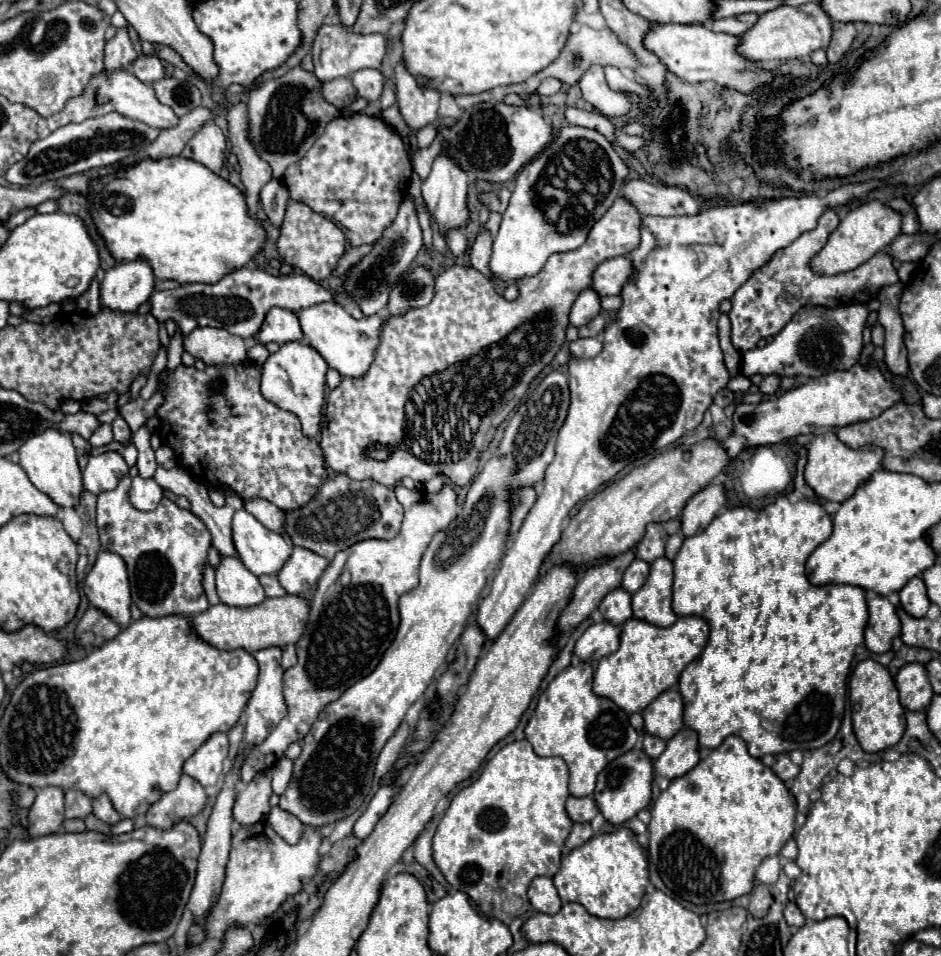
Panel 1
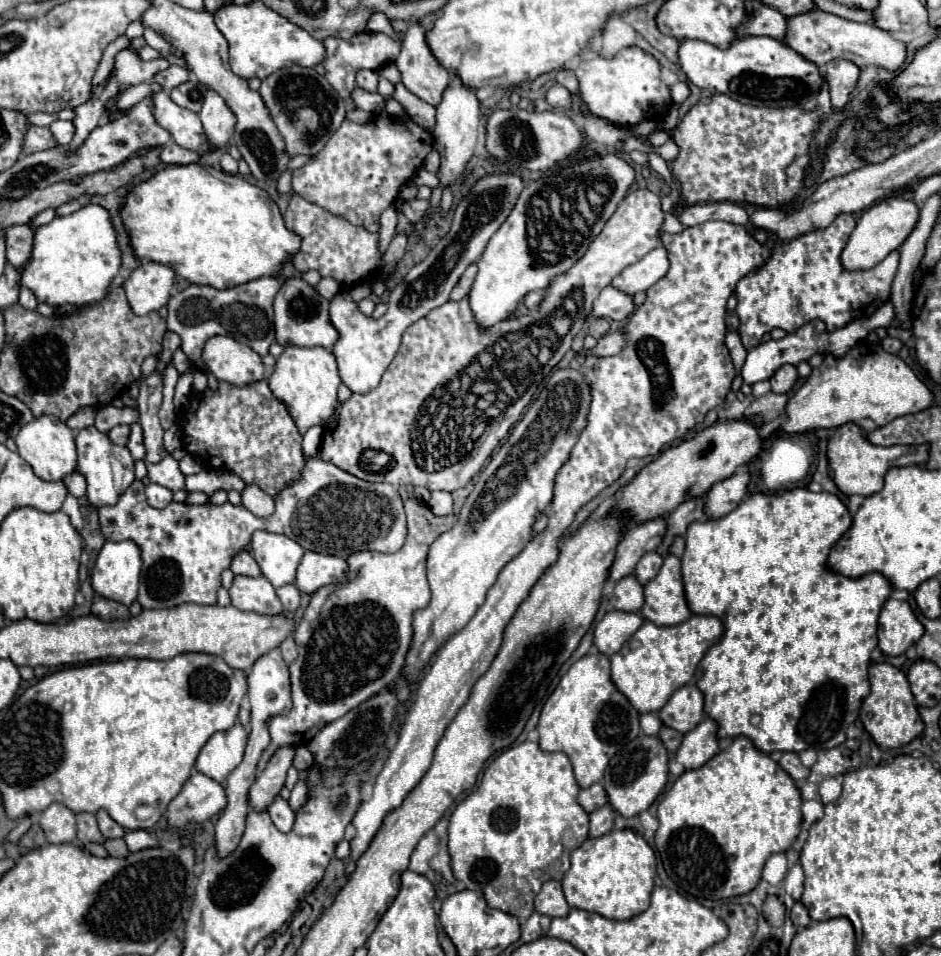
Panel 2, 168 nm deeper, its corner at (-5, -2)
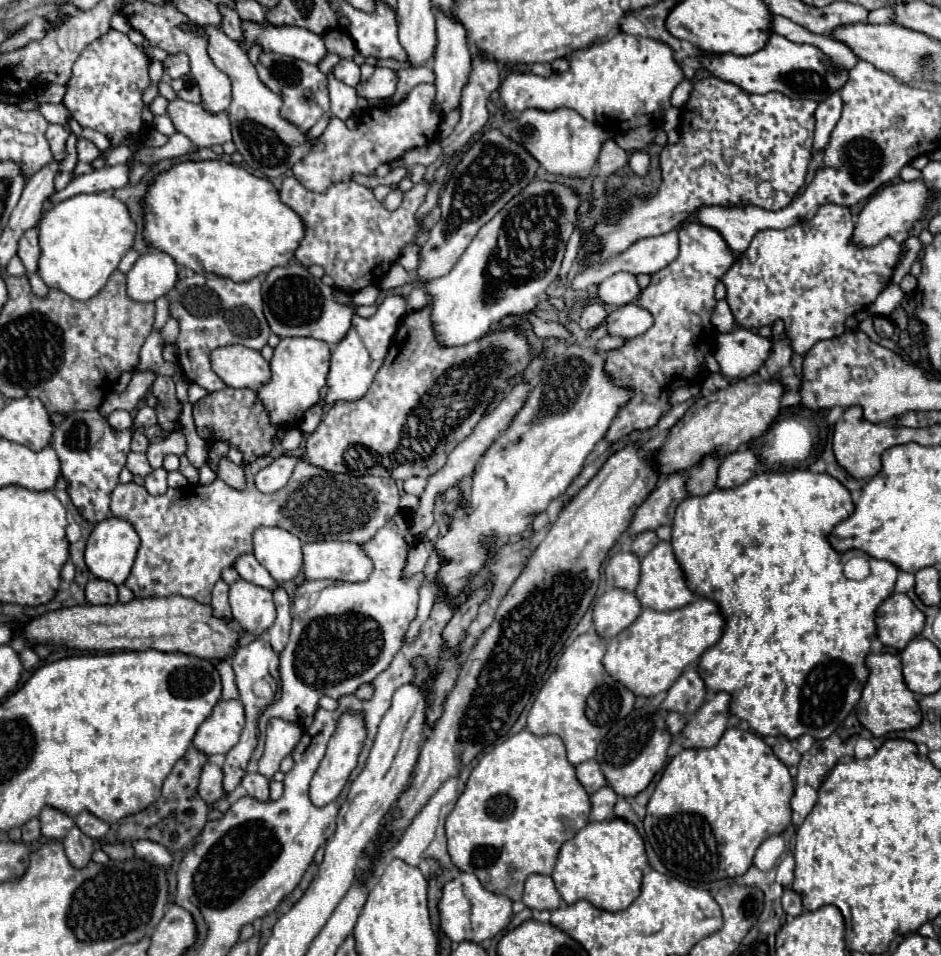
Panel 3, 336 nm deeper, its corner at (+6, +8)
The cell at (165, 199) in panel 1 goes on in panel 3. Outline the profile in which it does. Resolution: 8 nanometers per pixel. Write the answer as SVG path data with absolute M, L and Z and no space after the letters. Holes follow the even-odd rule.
M214 159L214 161L184 161L184 163L174 165L170 171L160 173L158 179L150 185L150 189L148 189L146 197L144 197L144 221L146 221L146 225L144 225L144 239L146 239L148 245L168 253L178 265L190 267L196 273L216 273L216 275L228 277L232 281L248 281L252 277L268 273L270 269L274 269L278 265L286 265L294 257L294 251L296 251L296 247L300 245L300 241L302 241L302 237L306 233L306 225L304 225L302 217L280 201L278 189L272 185L270 179L256 177L256 175L248 173L246 169L242 169L238 165L232 165L232 163L226 163L226 161L218 161L218 159Z

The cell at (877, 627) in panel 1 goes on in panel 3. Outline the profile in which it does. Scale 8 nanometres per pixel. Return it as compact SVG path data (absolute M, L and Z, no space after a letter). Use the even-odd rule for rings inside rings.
M894 593L878 609L878 639L886 647L902 651L912 639L920 637L924 621L924 613L914 605L914 601L908 595Z

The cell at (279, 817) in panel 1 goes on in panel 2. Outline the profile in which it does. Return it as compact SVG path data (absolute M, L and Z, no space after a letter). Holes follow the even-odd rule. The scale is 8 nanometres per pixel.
M277 797L271 803L271 807L267 809L267 813L271 815L271 821L275 823L275 827L279 831L283 831L283 833L289 833L291 831L293 823L295 823L295 813L291 811L291 807L289 807L287 801L283 801L281 797Z

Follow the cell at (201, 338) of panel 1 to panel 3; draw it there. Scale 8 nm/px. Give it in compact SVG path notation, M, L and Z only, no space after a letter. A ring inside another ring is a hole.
M242 345L220 347L212 353L214 373L234 389L258 389L270 381L268 361Z

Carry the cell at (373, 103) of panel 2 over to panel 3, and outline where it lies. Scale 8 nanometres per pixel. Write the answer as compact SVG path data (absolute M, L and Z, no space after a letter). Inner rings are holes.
M378 67L366 83L360 83L356 87L356 91L358 91L358 95L362 95L366 99L388 99L394 95L396 83L398 83L396 71Z

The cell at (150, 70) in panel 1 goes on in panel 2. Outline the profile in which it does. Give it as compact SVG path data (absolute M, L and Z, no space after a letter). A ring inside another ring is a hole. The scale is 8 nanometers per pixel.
M171 65L171 67L167 67L165 71L159 71L159 73L153 77L153 81L159 83L159 85L163 87L163 91L167 91L167 93L169 93L173 87L185 83L187 79L189 79L189 71L183 69L183 67L177 67L177 65Z

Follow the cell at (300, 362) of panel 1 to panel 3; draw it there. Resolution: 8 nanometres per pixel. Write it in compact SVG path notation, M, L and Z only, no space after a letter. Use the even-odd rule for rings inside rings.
M284 337L274 349L274 357L270 361L272 379L256 391L258 401L268 413L272 425L290 427L298 425L312 405L318 403L320 389L326 385L330 365L330 345L326 341L318 341L312 337Z

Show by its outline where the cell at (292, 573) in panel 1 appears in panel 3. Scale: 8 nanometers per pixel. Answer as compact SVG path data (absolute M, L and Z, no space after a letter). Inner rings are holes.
M320 541L306 543L304 575L306 579L332 579L332 581L366 581L374 565L362 545L352 541Z

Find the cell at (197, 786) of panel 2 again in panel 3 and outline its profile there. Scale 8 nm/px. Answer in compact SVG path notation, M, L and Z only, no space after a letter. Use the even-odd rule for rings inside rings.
M206 763L204 771L202 771L202 777L200 777L198 793L210 805L216 803L218 799L222 799L226 795L224 787L222 787L222 769L218 765Z

